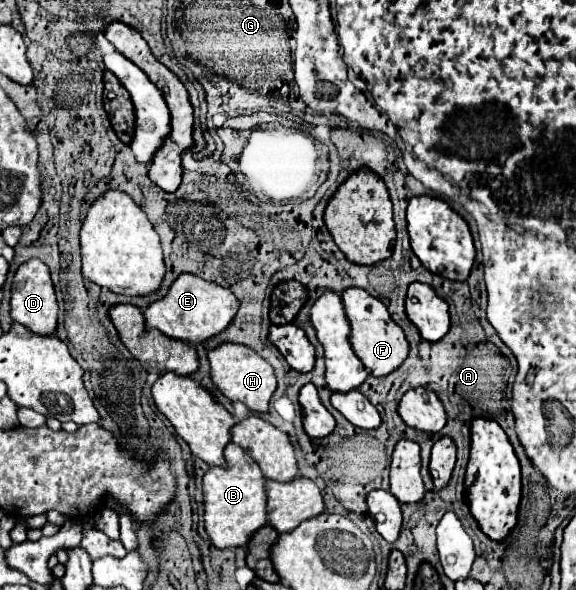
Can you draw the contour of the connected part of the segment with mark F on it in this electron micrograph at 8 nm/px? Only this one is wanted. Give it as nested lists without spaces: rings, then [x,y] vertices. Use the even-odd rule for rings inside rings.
[[[349,287],[341,293],[343,305],[345,305],[345,313],[351,325],[351,347],[355,351],[355,355],[361,359],[361,363],[371,371],[371,375],[381,377],[387,375],[391,371],[395,371],[407,357],[409,353],[409,343],[401,331],[399,325],[393,323],[387,307],[383,305],[383,301],[379,301],[377,297],[369,295],[365,289],[359,287]]]

